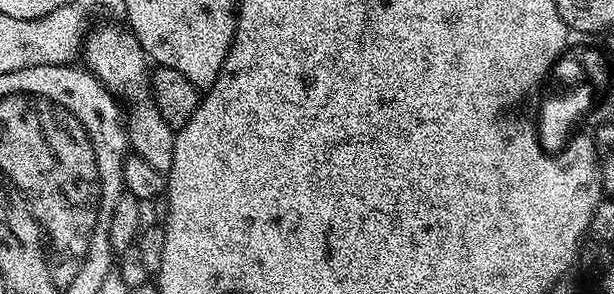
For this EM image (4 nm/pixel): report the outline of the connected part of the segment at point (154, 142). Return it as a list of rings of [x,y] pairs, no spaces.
[[[116,26],[89,29],[82,47],[82,62],[110,93],[116,95],[117,99],[129,102],[129,106],[126,106],[126,133],[131,153],[146,160],[146,164],[152,165],[153,168],[158,168],[158,172],[167,175],[168,169],[174,164],[176,135],[162,118],[162,113],[153,98],[148,55],[145,54],[142,44],[138,44],[136,37],[130,32],[121,30]]]

